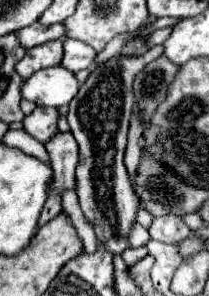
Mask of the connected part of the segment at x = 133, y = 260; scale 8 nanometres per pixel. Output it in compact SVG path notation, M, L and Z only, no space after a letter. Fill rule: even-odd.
M142 246L142 248L130 248L130 250L126 250L126 254L122 256L122 260L126 262L128 268L132 268L132 264L138 264L138 260L142 260L146 254L148 254L146 246Z

